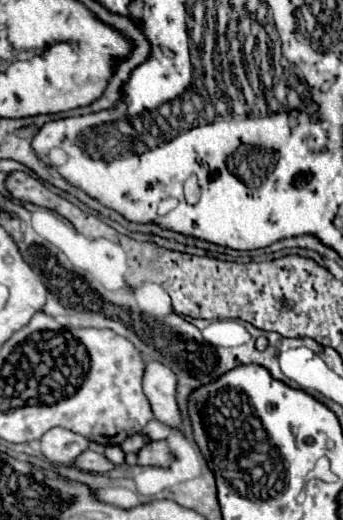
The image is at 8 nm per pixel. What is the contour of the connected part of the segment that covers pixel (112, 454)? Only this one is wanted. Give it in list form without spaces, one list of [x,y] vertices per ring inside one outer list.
[[[119,445],[106,446],[104,454],[115,465],[120,465],[125,462],[125,453]]]

